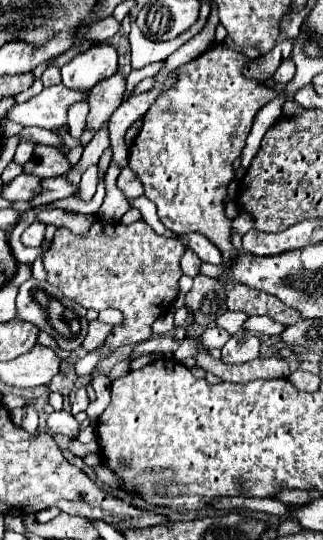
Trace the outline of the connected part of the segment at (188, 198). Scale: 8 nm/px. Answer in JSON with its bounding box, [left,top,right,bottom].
[129,43,285,265]

